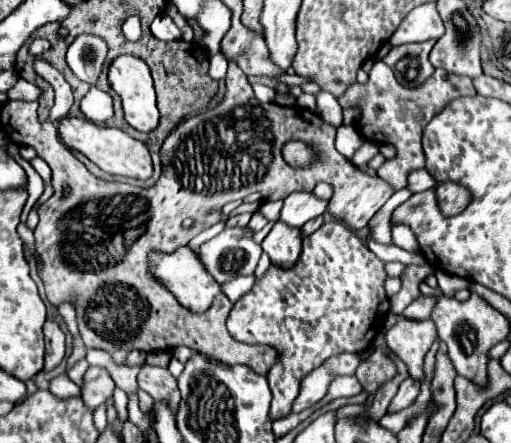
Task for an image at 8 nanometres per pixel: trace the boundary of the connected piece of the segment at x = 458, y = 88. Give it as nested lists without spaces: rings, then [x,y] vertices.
[[[376,61],[368,73],[366,83],[354,83],[350,87],[350,97],[352,103],[360,109],[360,117],[356,121],[356,129],[366,141],[372,143],[388,143],[396,147],[396,159],[386,161],[380,169],[378,175],[390,183],[394,189],[406,187],[406,175],[412,169],[424,167],[424,153],[422,153],[422,131],[428,125],[428,121],[444,109],[452,99],[462,97],[462,95],[476,95],[476,89],[472,85],[472,79],[468,77],[458,77],[454,73],[446,73],[444,69],[436,69],[428,81],[420,87],[404,87],[396,81],[392,69],[384,65],[382,61]]]

